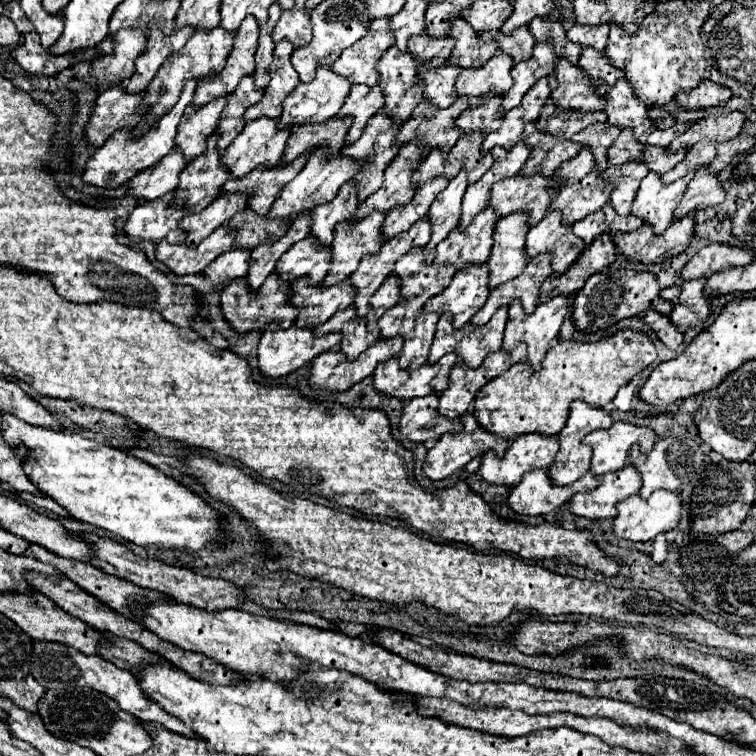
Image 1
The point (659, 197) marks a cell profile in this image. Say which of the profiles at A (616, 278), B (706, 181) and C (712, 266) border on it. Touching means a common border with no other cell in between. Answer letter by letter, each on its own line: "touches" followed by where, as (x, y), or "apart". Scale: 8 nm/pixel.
A: apart
B: touches (681, 196)
C: apart

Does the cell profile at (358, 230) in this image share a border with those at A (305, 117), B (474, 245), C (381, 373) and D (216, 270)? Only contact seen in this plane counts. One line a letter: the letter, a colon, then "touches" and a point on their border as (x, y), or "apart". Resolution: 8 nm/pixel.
A: apart
B: apart
C: apart
D: apart

